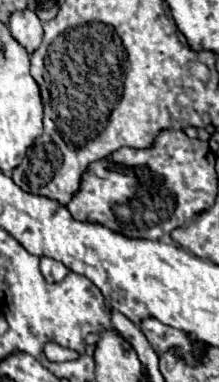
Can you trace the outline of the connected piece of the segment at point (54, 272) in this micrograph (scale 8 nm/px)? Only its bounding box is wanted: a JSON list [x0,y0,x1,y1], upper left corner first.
[40,256,68,282]

